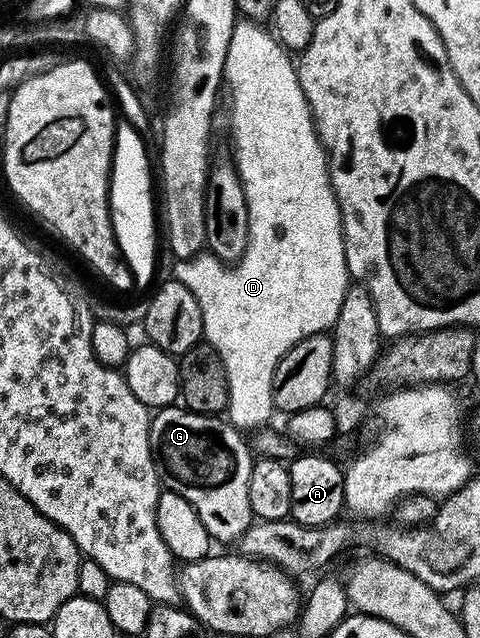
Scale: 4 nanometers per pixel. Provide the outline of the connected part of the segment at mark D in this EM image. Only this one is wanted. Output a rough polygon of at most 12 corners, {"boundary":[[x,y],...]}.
{"boundary":[[227,49],[233,155],[269,259],[171,271],[262,428],[296,343],[351,285],[329,160],[290,52]]}

